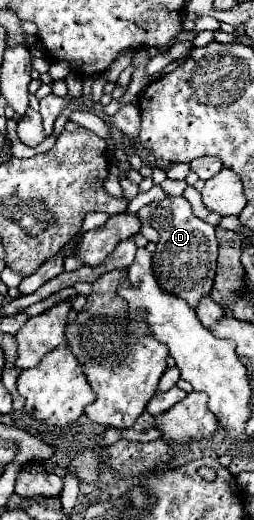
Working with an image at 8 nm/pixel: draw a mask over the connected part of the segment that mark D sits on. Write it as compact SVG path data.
M171 195L157 203L141 207L137 217L143 225L151 225L160 233L157 251L153 253L153 269L157 273L159 285L165 287L165 291L183 297L191 307L195 307L197 301L213 287L215 263L219 253L215 227L207 225L201 219L195 219L195 215L191 213L191 205L185 197Z

